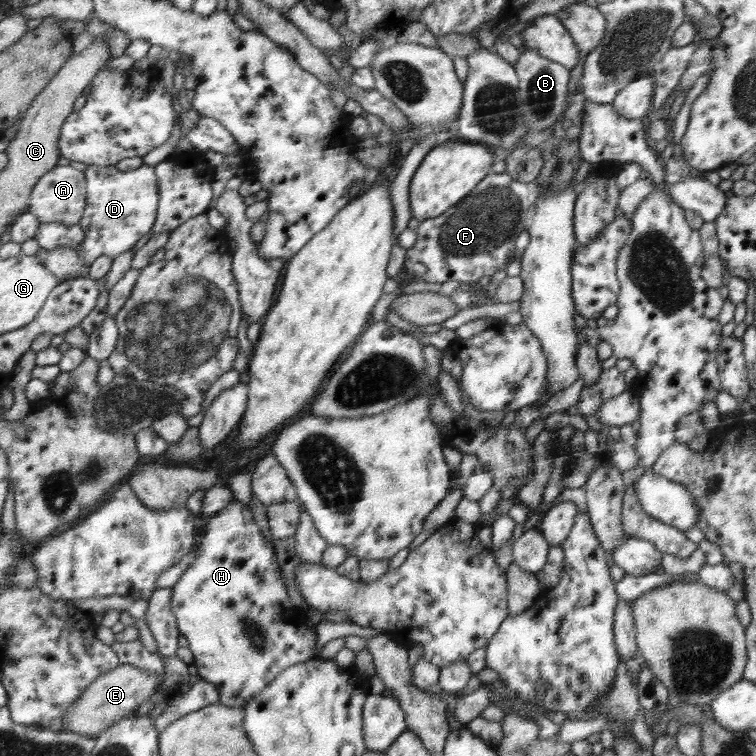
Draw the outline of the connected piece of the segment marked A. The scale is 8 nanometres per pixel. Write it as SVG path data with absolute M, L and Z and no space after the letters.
M56 165L40 179L30 200L30 210L36 213L44 223L62 223L68 226L79 224L86 203L86 179L83 171L70 165Z

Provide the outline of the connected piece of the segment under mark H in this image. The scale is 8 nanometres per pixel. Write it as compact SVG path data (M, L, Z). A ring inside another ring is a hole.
M233 500L233 502L229 502L226 505L224 510L217 512L216 516L201 520L201 522L204 524L205 531L202 538L200 538L201 543L197 544L194 548L196 555L192 559L192 565L190 565L188 570L180 577L180 580L172 587L171 611L176 617L176 626L179 634L182 634L188 640L188 648L190 648L193 654L193 671L202 680L215 683L219 689L219 702L224 706L243 708L258 693L262 693L279 676L279 673L282 673L289 666L298 664L299 662L310 661L316 656L315 646L317 633L310 630L308 626L286 626L286 624L294 624L296 610L292 610L292 602L290 602L288 592L286 592L286 586L284 586L284 576L278 567L273 542L270 542L267 536L263 534L262 528L255 521L254 514L250 508L244 506L239 500Z

